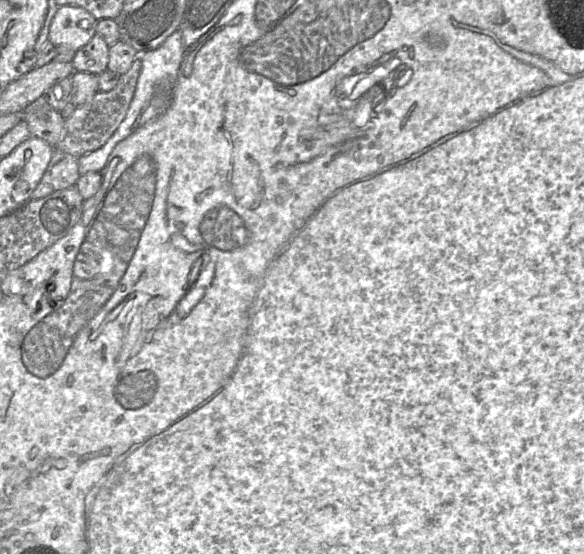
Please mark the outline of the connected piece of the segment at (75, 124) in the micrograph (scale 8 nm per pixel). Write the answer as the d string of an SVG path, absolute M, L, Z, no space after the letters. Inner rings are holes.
M138 55L131 68L120 76L114 89L108 92L97 92L90 101L76 107L73 114L65 119L64 138L52 147L76 158L101 148L124 120L133 99L140 72L141 60Z

